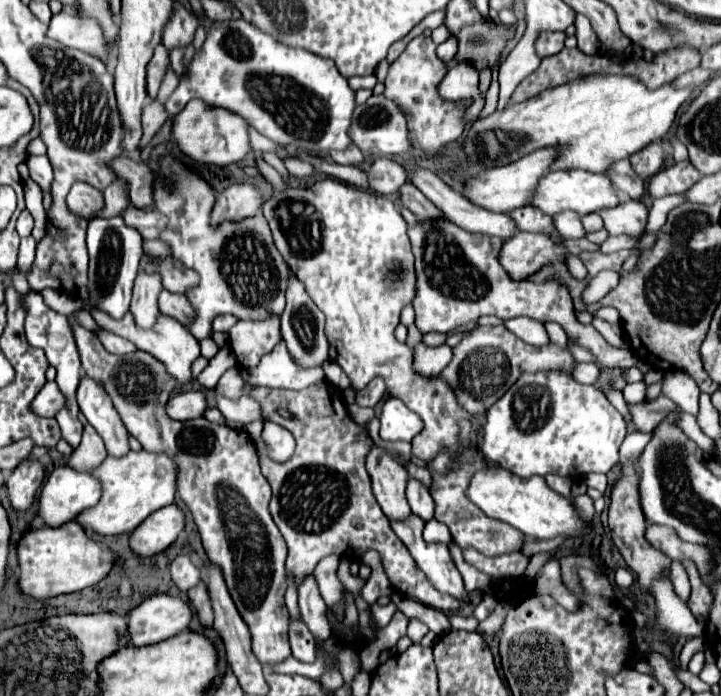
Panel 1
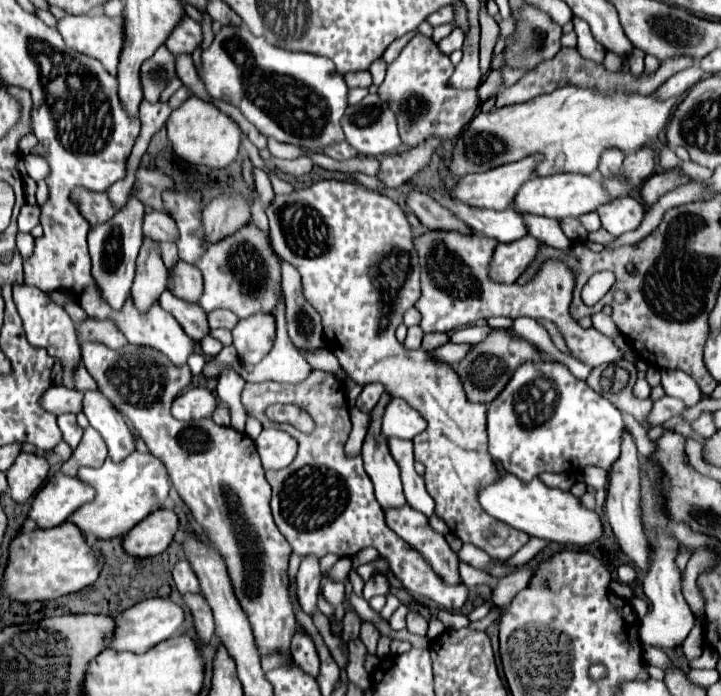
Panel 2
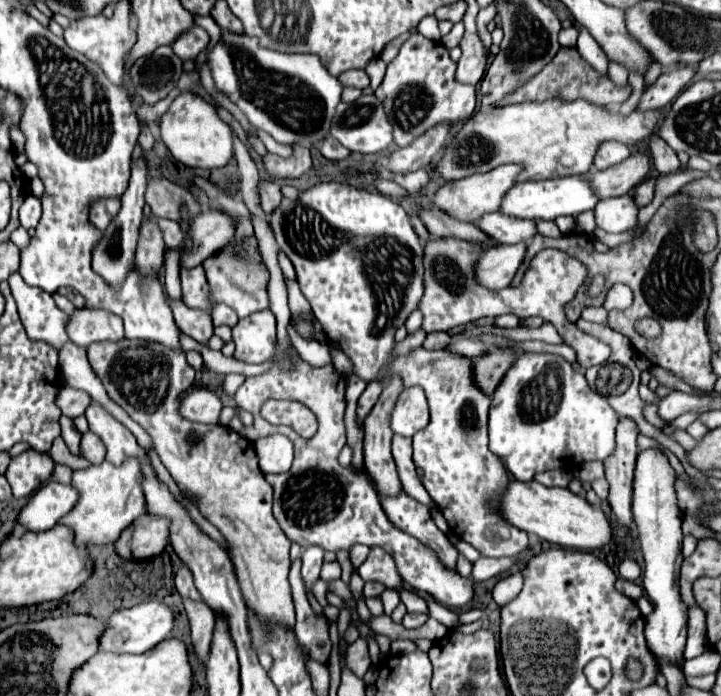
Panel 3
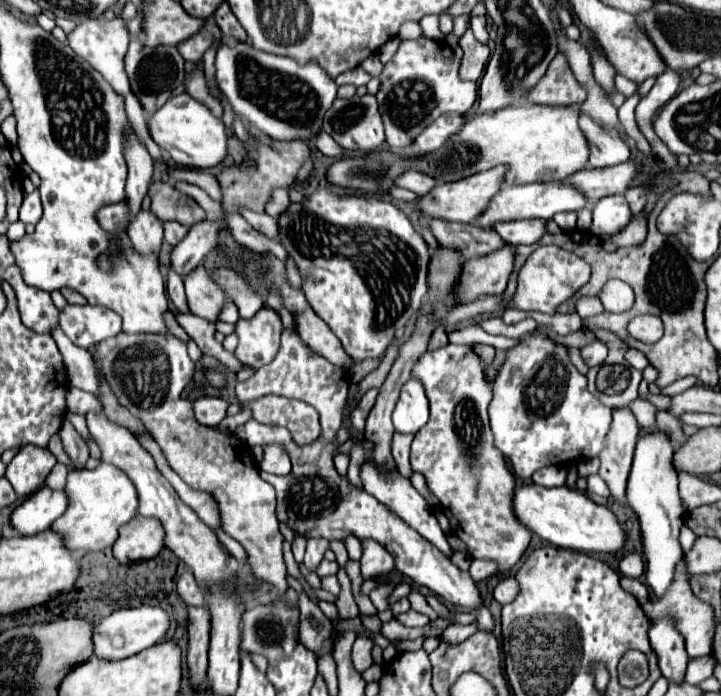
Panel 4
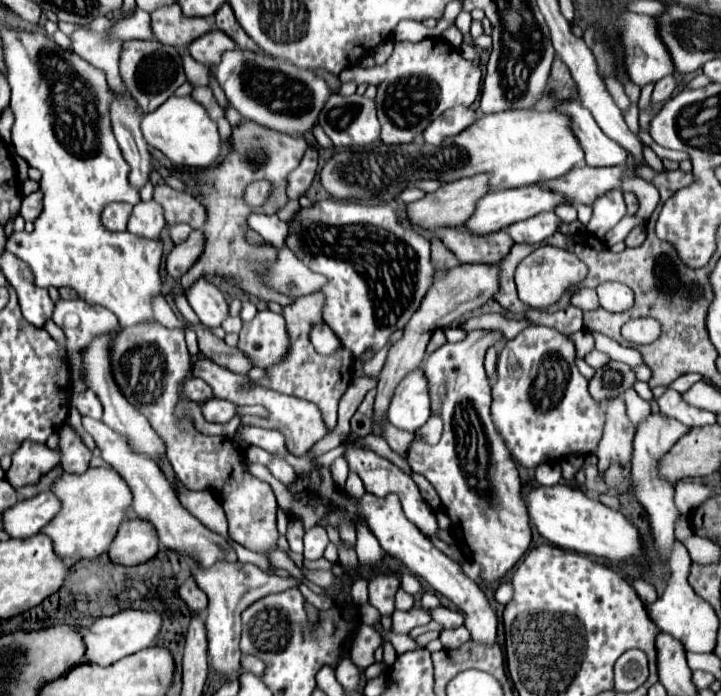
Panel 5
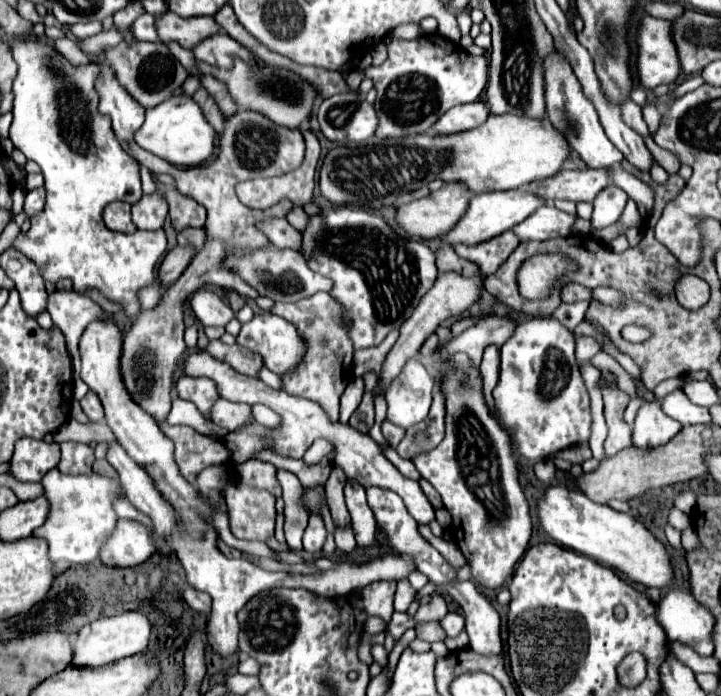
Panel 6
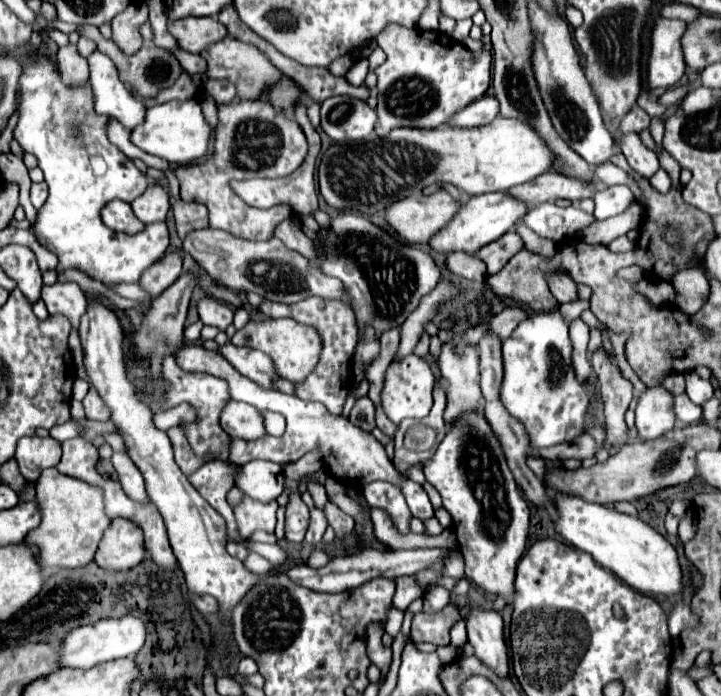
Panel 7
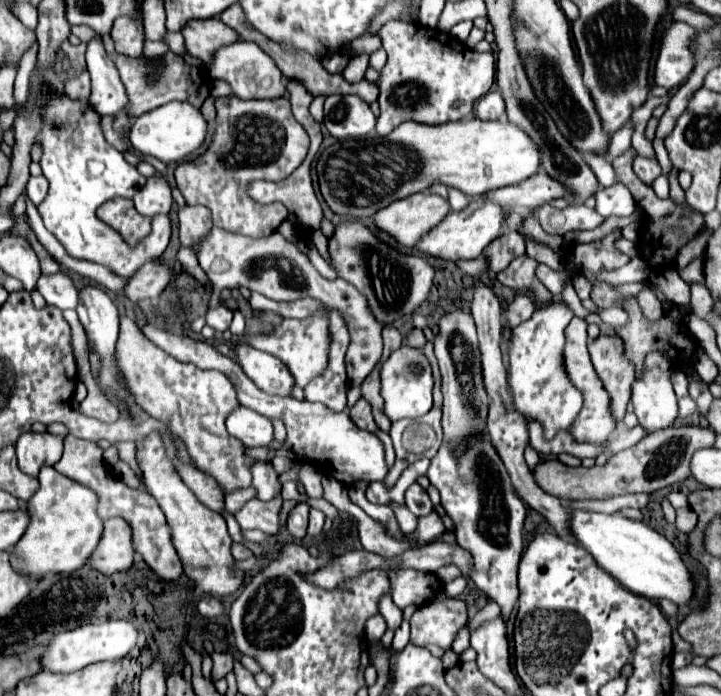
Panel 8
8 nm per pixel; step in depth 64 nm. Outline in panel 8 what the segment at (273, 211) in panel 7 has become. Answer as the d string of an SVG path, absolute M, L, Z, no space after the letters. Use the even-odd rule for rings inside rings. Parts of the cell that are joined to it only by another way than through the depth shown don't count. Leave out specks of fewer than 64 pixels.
M230 94L230 96L216 98L216 112L218 112L216 130L214 130L208 150L190 162L178 164L178 168L174 172L176 186L188 204L206 206L212 212L214 226L224 228L228 232L238 232L238 234L250 236L250 238L270 236L286 220L288 210L278 202L275 205L258 204L246 194L246 188L254 180L276 182L276 180L288 178L302 164L302 160L308 152L308 134L302 128L302 124L298 124L298 120L294 120L294 116L290 112L288 96L276 98L276 100L240 100L238 96Z

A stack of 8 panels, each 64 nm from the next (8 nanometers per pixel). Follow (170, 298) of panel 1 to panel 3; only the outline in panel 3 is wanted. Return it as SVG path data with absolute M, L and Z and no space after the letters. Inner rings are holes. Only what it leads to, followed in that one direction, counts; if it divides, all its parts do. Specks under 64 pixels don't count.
M170 300L170 308L174 312L174 322L178 324L178 328L196 342L206 346L206 340L210 340L210 336L214 334L210 314L200 310L190 310L184 302L176 302L176 300Z

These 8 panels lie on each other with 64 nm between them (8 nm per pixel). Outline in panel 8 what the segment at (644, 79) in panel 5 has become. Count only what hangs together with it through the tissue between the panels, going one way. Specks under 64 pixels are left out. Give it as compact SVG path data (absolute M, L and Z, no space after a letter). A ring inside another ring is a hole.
M672 22L668 26L656 62L654 72L656 86L672 90L688 78L696 64L694 52L690 52L690 36L694 36L694 32L696 30L684 22Z

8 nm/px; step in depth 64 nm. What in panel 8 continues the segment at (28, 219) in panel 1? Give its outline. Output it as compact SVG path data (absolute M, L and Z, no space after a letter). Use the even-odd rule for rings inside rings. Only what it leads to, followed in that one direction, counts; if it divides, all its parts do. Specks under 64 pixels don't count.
M30 176L26 184L26 194L34 204L40 204L48 194L48 180L44 176Z

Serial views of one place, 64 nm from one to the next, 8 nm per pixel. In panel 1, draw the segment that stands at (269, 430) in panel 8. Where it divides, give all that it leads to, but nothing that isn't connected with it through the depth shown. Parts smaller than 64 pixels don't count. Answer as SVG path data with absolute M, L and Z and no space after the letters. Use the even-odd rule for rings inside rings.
M190 390L190 392L180 392L180 394L172 396L166 406L166 412L170 418L184 422L184 420L204 416L206 408L208 408L206 394L200 390Z

